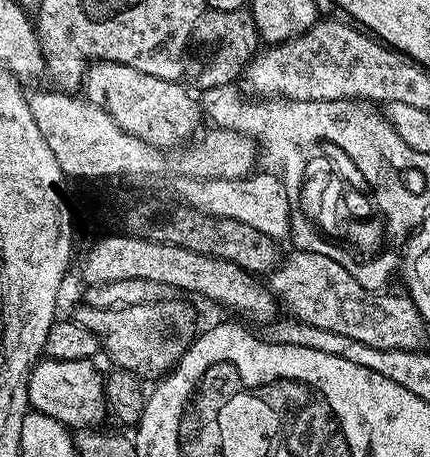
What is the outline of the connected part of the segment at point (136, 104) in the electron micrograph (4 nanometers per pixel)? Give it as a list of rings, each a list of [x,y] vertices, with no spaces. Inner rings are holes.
[[[93,61],[86,66],[83,80],[83,95],[95,105],[99,105],[113,118],[122,129],[162,149],[176,149],[198,134],[203,123],[203,111],[197,103],[181,88],[180,82],[171,79],[151,77],[147,73],[139,73],[139,69],[131,69],[126,63],[102,63]]]

